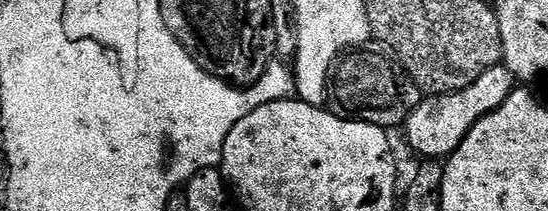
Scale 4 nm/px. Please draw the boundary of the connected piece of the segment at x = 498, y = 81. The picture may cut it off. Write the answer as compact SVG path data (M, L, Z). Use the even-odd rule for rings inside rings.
M498 64L489 71L485 71L485 75L477 79L477 83L469 83L469 87L461 91L423 100L405 122L407 141L420 153L420 158L446 159L450 157L455 148L463 142L468 131L482 117L497 111L497 107L501 107L505 96L503 77L505 78L504 66Z

